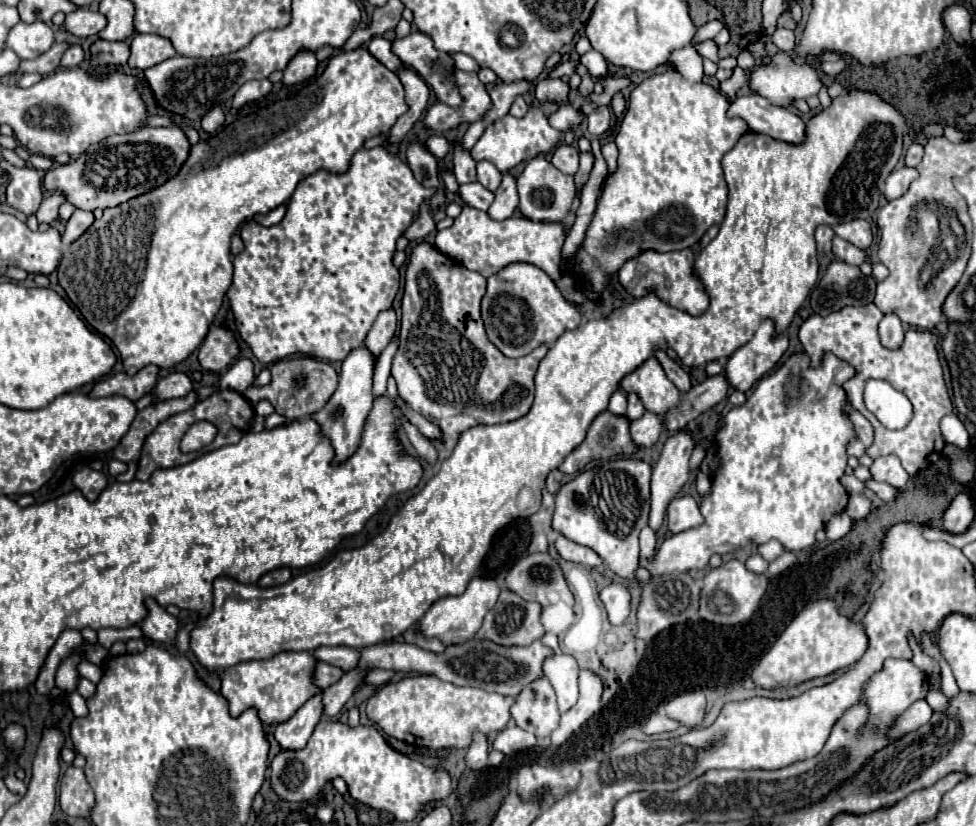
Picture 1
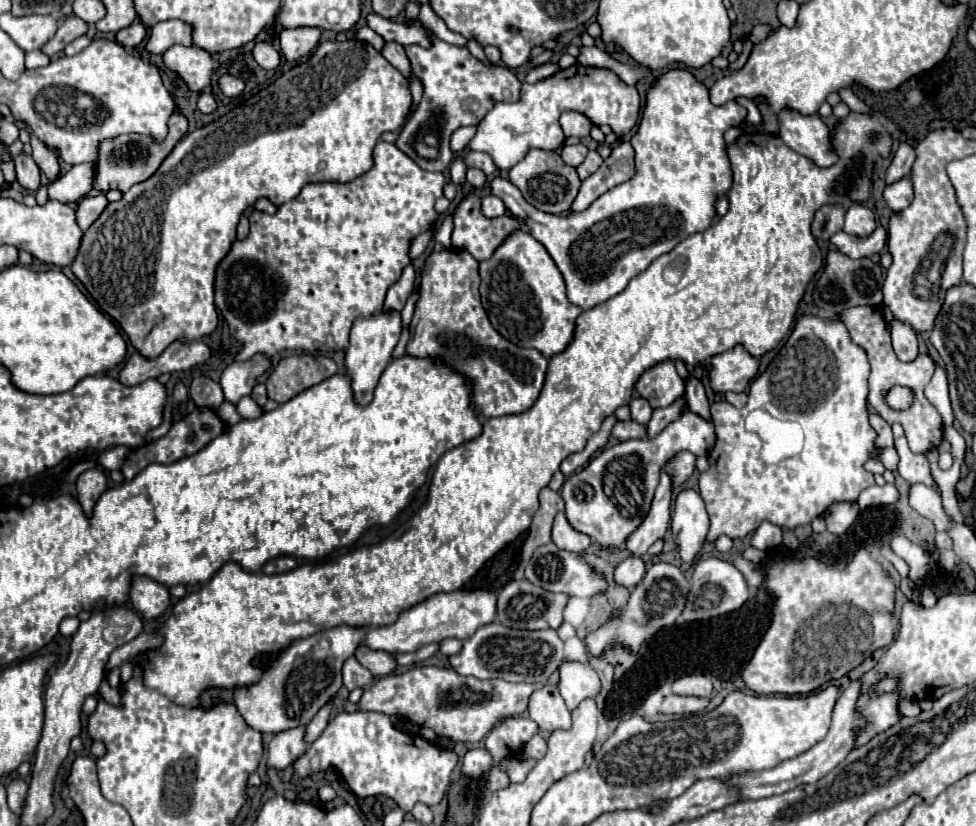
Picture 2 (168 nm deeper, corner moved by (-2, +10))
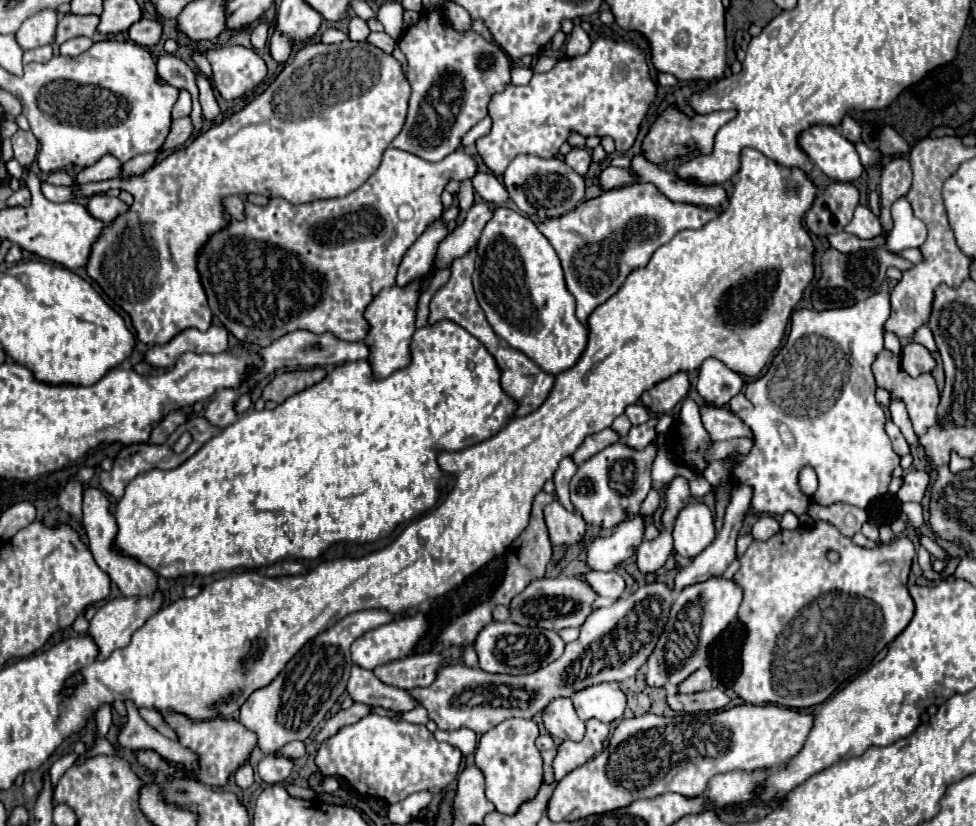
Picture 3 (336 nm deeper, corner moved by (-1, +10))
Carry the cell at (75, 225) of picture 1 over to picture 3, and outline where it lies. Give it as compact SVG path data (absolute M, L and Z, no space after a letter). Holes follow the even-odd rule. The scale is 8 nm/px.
M96 194L88 202L88 210L98 220L114 220L120 212L126 212L128 206L120 198L112 198L106 194Z

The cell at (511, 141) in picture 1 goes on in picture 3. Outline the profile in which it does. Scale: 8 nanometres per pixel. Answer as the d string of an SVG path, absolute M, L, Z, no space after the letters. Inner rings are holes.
M596 38L590 50L582 56L560 58L550 72L534 74L526 86L508 86L504 92L492 96L488 114L492 118L492 132L476 142L478 156L488 166L488 170L496 176L502 176L506 166L518 154L534 154L538 158L554 158L558 148L568 140L572 132L582 136L610 136L616 142L618 152L626 152L636 136L638 128L658 94L658 86L650 76L650 68L646 64L646 52L636 46L632 40L616 42L612 38Z

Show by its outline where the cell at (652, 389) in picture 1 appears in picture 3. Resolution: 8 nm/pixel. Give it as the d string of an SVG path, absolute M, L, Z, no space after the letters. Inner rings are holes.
M678 372L672 378L656 384L650 390L646 390L642 394L642 404L654 416L662 416L662 414L674 410L674 406L688 394L688 388L690 388L688 376L684 372Z

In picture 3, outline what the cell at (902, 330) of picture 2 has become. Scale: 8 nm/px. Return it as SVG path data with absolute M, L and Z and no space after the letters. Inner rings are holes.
M916 342L904 344L904 370L912 378L922 376L922 374L930 374L934 368L936 368L936 360L928 348L924 348Z

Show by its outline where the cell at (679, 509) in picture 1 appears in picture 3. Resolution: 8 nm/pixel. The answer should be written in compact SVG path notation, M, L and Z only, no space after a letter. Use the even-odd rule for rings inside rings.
M702 502L688 504L676 518L674 550L684 558L698 556L716 536L714 516Z

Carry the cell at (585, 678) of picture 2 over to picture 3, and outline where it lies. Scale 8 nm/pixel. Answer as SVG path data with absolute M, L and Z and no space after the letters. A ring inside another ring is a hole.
M598 684L576 692L572 696L572 702L580 720L586 722L590 718L596 718L604 724L612 724L624 716L626 694L618 684Z

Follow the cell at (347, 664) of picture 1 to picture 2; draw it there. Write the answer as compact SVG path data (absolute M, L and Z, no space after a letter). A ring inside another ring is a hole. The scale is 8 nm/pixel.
M365 644L357 646L355 658L359 660L361 666L369 668L375 676L391 674L397 668L397 664L395 664L395 660L393 660L391 654L387 654L387 652L373 652L371 648L365 648Z

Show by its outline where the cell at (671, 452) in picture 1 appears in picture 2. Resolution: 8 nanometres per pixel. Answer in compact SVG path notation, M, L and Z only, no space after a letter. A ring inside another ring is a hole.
M663 470L655 498L653 498L653 506L647 518L641 522L635 534L631 534L627 540L627 550L633 556L645 556L647 548L655 540L665 536L671 520L671 488L673 488L673 476Z

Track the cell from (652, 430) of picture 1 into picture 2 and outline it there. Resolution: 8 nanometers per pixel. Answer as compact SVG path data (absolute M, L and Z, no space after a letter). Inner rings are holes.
M635 420L617 422L613 426L613 438L617 440L631 440L631 438L645 438L645 436L647 436L647 428L643 424L637 424Z

